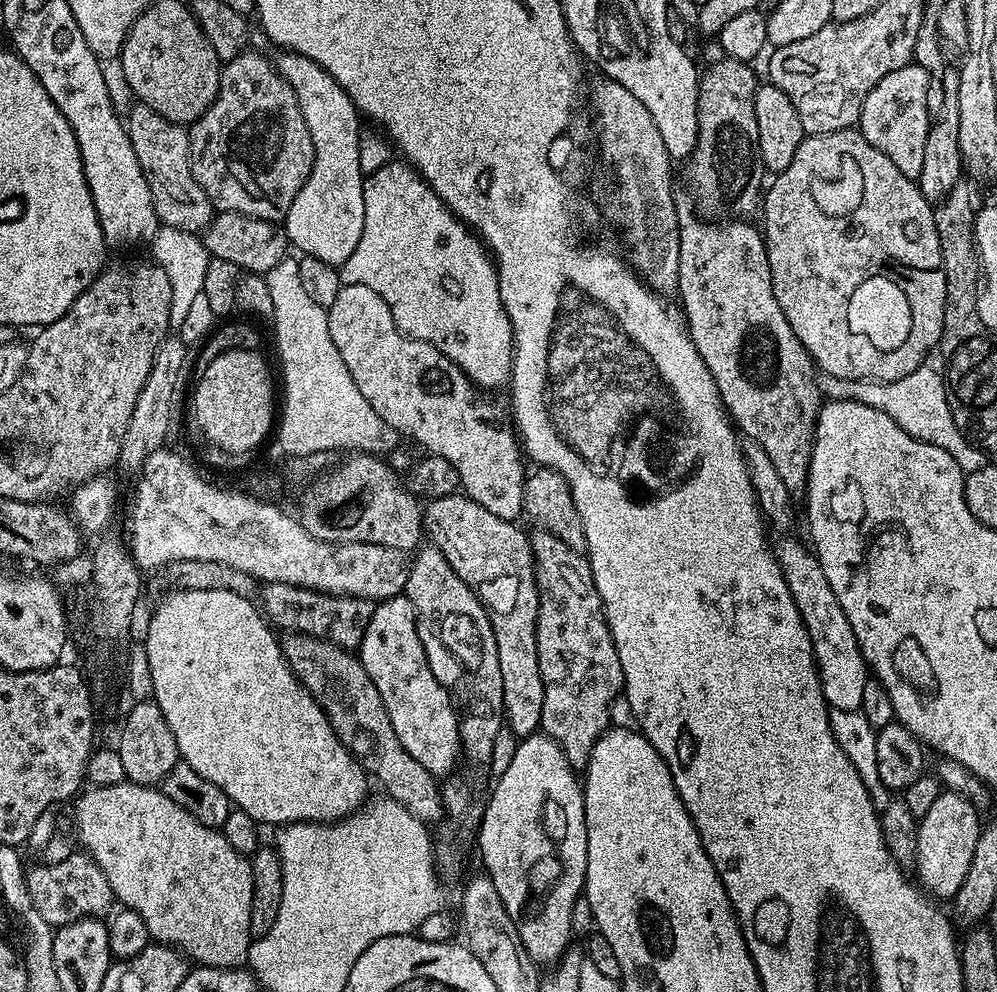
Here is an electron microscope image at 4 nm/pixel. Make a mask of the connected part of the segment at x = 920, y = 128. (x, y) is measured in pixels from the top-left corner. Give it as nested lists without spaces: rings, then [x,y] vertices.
[[[915,62],[907,64],[902,70],[894,70],[894,74],[886,74],[886,78],[882,78],[882,82],[878,82],[878,86],[874,86],[870,94],[866,94],[866,102],[862,102],[862,114],[858,125],[858,131],[866,138],[866,142],[870,142],[874,150],[882,150],[882,154],[886,154],[886,158],[890,158],[890,162],[894,162],[894,166],[898,166],[898,170],[906,174],[906,178],[914,181],[919,181],[922,174],[922,157],[926,151],[926,134],[930,123],[928,76],[929,69]]]

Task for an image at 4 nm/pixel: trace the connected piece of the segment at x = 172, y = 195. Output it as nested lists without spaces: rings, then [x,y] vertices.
[[[136,102],[133,105],[126,115],[128,137],[134,146],[134,154],[138,154],[138,166],[142,166],[146,186],[150,186],[156,217],[163,227],[203,233],[213,218],[214,209],[202,186],[198,186],[192,177],[188,128],[168,121],[146,104]]]

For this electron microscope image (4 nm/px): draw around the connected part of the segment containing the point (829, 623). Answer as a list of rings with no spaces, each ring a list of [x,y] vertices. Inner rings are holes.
[[[796,540],[775,541],[774,551],[776,561],[786,578],[786,586],[790,586],[790,598],[794,598],[794,606],[798,606],[798,614],[810,634],[812,643],[812,657],[816,659],[816,675],[820,677],[820,689],[827,700],[829,709],[837,708],[847,712],[859,712],[863,709],[862,694],[866,690],[870,673],[868,663],[862,658],[858,642],[854,638],[854,630],[838,602],[834,598],[834,590],[830,590],[830,582],[826,582],[826,574],[822,574],[822,566],[818,562],[815,552],[807,543],[799,544]]]

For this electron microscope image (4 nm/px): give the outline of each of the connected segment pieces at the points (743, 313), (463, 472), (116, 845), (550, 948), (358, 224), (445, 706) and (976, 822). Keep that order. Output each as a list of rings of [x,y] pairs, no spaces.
[[[677,195],[676,213],[680,223],[680,249],[678,250],[678,289],[679,303],[682,305],[682,315],[687,323],[688,332],[692,335],[694,346],[706,362],[710,374],[716,383],[716,389],[720,391],[720,402],[724,405],[729,417],[734,421],[735,427],[749,440],[756,440],[770,454],[770,462],[778,470],[778,478],[786,482],[786,490],[793,494],[803,493],[808,487],[808,463],[812,457],[812,441],[816,435],[816,417],[820,415],[822,397],[816,385],[817,373],[814,371],[812,360],[808,352],[798,342],[794,330],[790,330],[790,322],[786,322],[786,314],[782,314],[782,306],[774,298],[774,286],[770,278],[770,266],[768,265],[768,251],[764,245],[764,238],[759,227],[756,228],[752,222],[709,222],[701,218],[694,211],[694,205],[687,195]]]
[[[344,284],[338,298],[334,298],[334,306],[326,311],[330,338],[334,338],[334,346],[338,346],[338,354],[342,362],[346,362],[346,370],[350,370],[354,386],[362,390],[362,398],[370,402],[374,414],[378,414],[378,418],[382,418],[386,426],[399,432],[401,437],[408,439],[409,436],[414,443],[421,444],[425,453],[446,458],[446,462],[450,462],[450,466],[458,470],[463,495],[478,502],[478,506],[486,506],[490,514],[498,514],[498,518],[503,520],[515,521],[516,515],[521,515],[524,506],[526,460],[505,409],[503,412],[498,405],[492,404],[488,397],[491,395],[482,394],[468,375],[454,361],[446,358],[446,354],[398,331],[390,314],[390,306],[386,306],[386,302],[382,302],[382,298],[374,294],[374,290],[364,288],[361,284]]]
[[[125,782],[114,786],[92,786],[87,790],[81,791],[74,800],[74,805],[76,804],[75,839],[78,841],[79,847],[98,862],[102,874],[106,874],[106,882],[110,882],[113,897],[119,903],[121,900],[120,904],[125,909],[136,911],[141,916],[151,939],[157,944],[166,944],[175,948],[177,952],[183,952],[189,961],[205,968],[238,968],[247,965],[248,951],[254,939],[250,930],[250,906],[254,898],[251,859],[243,856],[238,850],[234,850],[234,846],[230,846],[230,842],[226,842],[221,829],[211,828],[198,822],[194,818],[194,814],[182,810],[182,806],[178,806],[178,802],[171,800],[159,787]]]
[[[543,734],[523,737],[517,743],[514,758],[510,758],[510,766],[506,769],[506,774],[495,777],[494,783],[496,785],[493,786],[492,792],[490,788],[490,795],[487,797],[484,806],[484,816],[480,820],[478,829],[478,848],[480,844],[480,860],[484,863],[483,871],[494,882],[494,890],[498,890],[498,898],[502,898],[502,906],[506,906],[506,914],[510,914],[510,918],[518,930],[518,938],[522,938],[522,946],[526,950],[528,959],[536,966],[540,966],[540,964],[552,966],[563,956],[565,948],[569,947],[570,941],[573,939],[572,925],[574,923],[574,913],[577,911],[577,909],[575,910],[576,899],[581,899],[584,890],[586,862],[588,861],[584,790],[581,781],[578,779],[577,769],[570,766],[563,750],[549,736]]]
[[[287,50],[281,51],[279,55],[280,57],[275,57],[274,67],[280,73],[280,77],[290,82],[290,86],[296,91],[296,97],[302,106],[302,118],[306,122],[306,130],[310,130],[310,142],[314,142],[314,166],[310,170],[310,178],[306,178],[302,190],[298,190],[294,202],[290,202],[290,210],[283,218],[282,227],[289,245],[295,251],[297,248],[297,253],[339,266],[346,258],[350,258],[354,246],[358,246],[358,238],[362,238],[362,222],[366,218],[364,205],[366,173],[360,169],[358,162],[362,117],[356,111],[354,102],[346,94],[346,90],[342,90],[336,79],[326,70],[322,70],[322,66],[318,66],[318,62]]]
[[[401,594],[379,601],[373,607],[358,655],[366,674],[370,674],[370,682],[374,682],[378,694],[382,694],[382,706],[386,706],[386,714],[390,714],[394,734],[398,734],[398,742],[406,746],[406,754],[410,754],[414,762],[422,762],[433,776],[444,778],[457,767],[461,755],[460,723],[447,690],[428,665],[416,623],[416,608],[407,596]]]
[[[949,790],[941,791],[934,806],[930,806],[930,810],[919,817],[914,857],[915,879],[929,897],[948,902],[958,894],[962,882],[966,882],[970,861],[974,859],[974,846],[978,846],[981,827],[981,815],[970,801]]]

